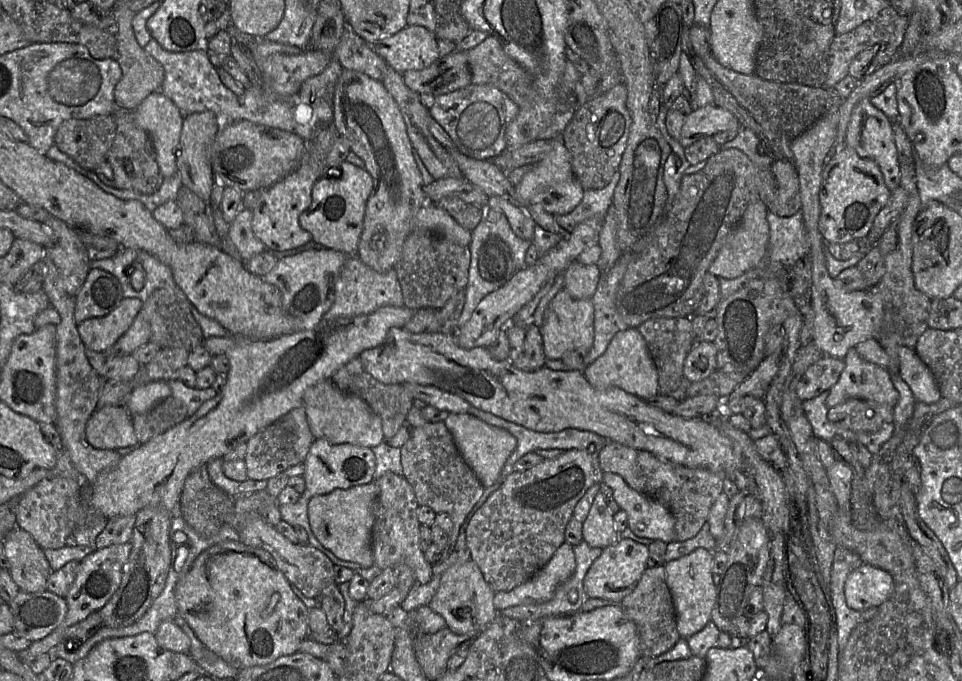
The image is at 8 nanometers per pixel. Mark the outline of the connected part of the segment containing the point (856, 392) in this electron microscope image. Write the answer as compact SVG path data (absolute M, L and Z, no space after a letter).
M850 348L844 358L845 368L826 400L829 409L850 398L895 406L900 395L887 368L864 360Z

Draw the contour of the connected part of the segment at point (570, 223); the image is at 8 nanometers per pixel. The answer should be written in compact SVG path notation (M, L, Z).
M617 170L606 187L584 191L582 201L572 212L565 215L553 215L556 225L570 234L577 225L588 219L602 222L612 204L619 180L620 173Z

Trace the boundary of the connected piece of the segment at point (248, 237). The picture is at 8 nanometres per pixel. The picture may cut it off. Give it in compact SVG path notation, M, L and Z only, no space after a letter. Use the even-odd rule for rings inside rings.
M240 209L234 220L230 223L228 232L229 238L234 243L244 262L267 250L263 242L253 233L252 218L252 209Z

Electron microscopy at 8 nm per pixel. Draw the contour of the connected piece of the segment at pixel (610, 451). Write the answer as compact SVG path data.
M609 442L599 453L604 473L620 475L627 484L643 495L663 504L675 520L675 541L693 538L707 522L709 511L724 487L724 473L704 468L691 468L658 458L646 450L635 449L618 442Z

